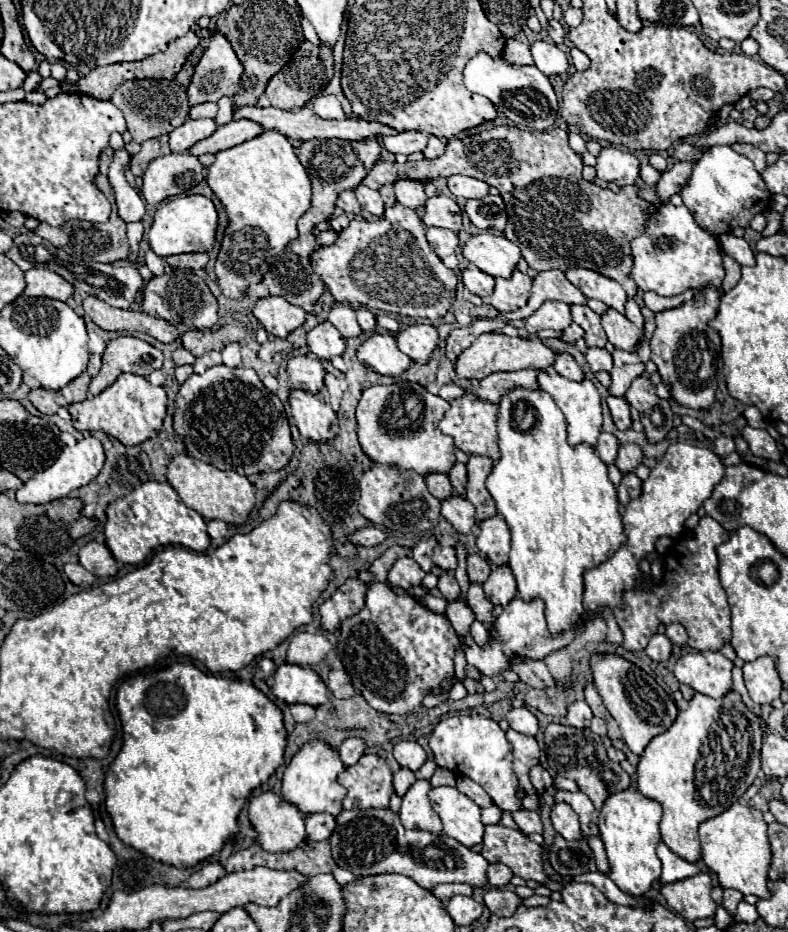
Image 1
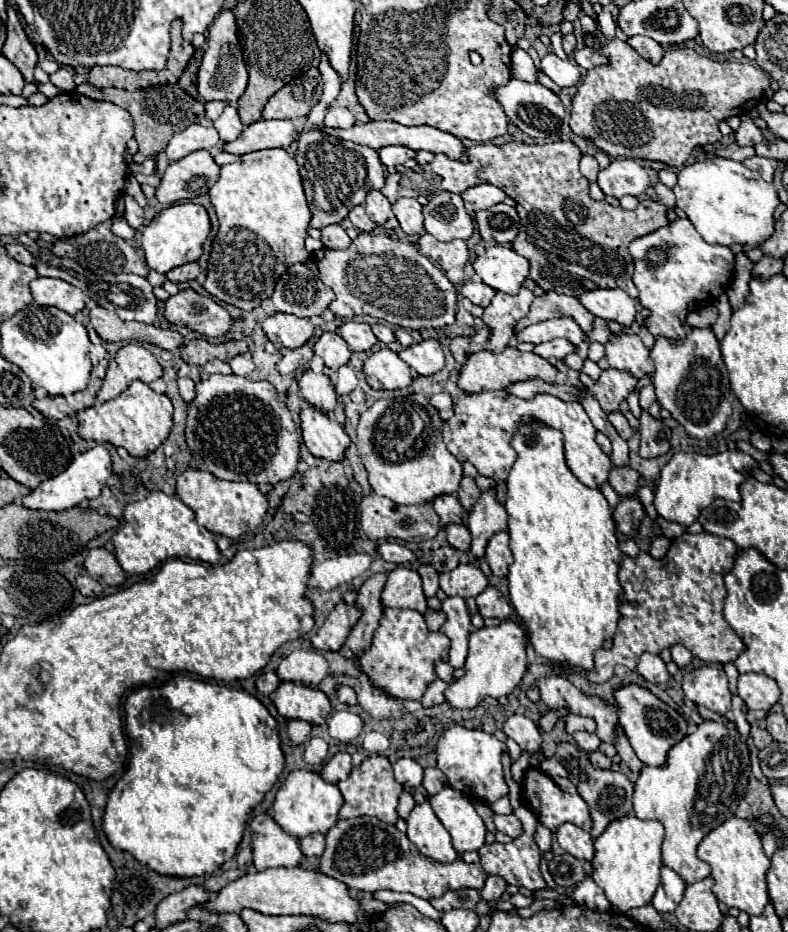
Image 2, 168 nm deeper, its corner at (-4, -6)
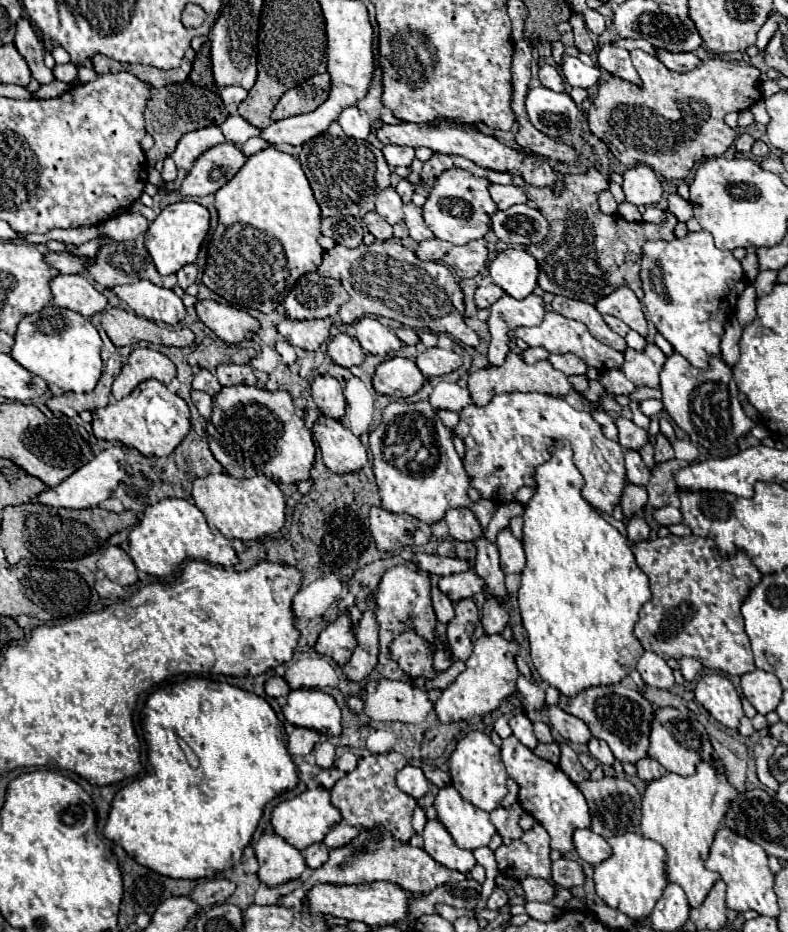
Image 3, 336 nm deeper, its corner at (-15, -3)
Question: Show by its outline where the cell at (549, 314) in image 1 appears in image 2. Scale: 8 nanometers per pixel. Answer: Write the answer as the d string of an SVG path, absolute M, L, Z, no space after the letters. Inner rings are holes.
M552 318L538 324L530 324L524 330L516 332L518 342L530 342L530 344L550 342L554 338L566 338L578 348L578 344L584 340L584 334L580 334L580 326L576 326L572 318Z

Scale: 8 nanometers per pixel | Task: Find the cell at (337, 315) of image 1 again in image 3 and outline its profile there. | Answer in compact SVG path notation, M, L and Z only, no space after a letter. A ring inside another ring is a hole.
M361 317L353 325L355 325L355 337L361 343L365 353L385 357L403 347L403 343L385 325L381 325L379 319L375 319L375 317Z

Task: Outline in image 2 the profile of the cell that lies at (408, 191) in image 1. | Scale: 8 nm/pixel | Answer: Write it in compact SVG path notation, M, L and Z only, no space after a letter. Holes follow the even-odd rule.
M400 198L400 202L392 206L392 212L400 222L400 228L406 234L424 234L424 218L420 210L422 206L416 198Z

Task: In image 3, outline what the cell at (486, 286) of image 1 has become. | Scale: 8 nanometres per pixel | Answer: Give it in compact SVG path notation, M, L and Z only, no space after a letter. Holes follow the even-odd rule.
M493 283L491 285L481 285L475 291L475 303L477 303L479 309L485 309L485 307L491 307L503 295L505 295L505 291L499 285L493 285Z

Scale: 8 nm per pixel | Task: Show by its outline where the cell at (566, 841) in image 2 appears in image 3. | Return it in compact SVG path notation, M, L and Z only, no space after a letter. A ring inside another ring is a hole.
M575 829L573 845L579 857L591 865L599 865L601 861L611 857L611 847L601 835L595 835L591 829Z

